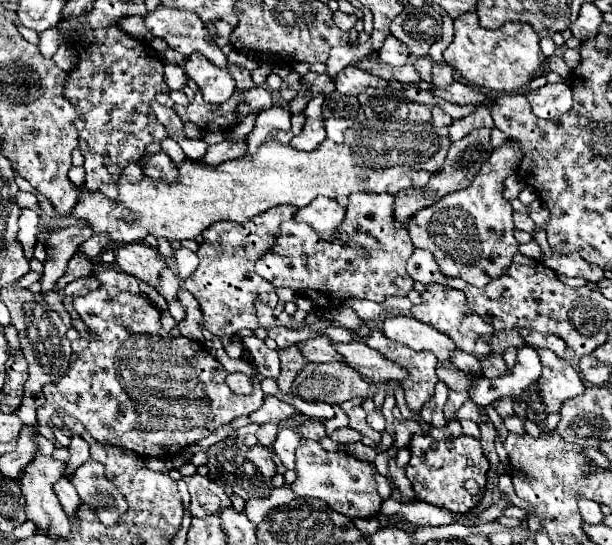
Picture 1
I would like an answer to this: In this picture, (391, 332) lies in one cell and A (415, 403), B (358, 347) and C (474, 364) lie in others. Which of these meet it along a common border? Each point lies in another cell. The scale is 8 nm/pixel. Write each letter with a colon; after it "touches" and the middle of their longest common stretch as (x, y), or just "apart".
A: touches (408, 347)
B: apart
C: touches (450, 356)

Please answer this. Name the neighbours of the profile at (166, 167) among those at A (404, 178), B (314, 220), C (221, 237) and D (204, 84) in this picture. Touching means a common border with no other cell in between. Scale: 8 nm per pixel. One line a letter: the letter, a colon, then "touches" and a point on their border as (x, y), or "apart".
A: touches (165, 179)
B: apart
C: apart
D: apart

